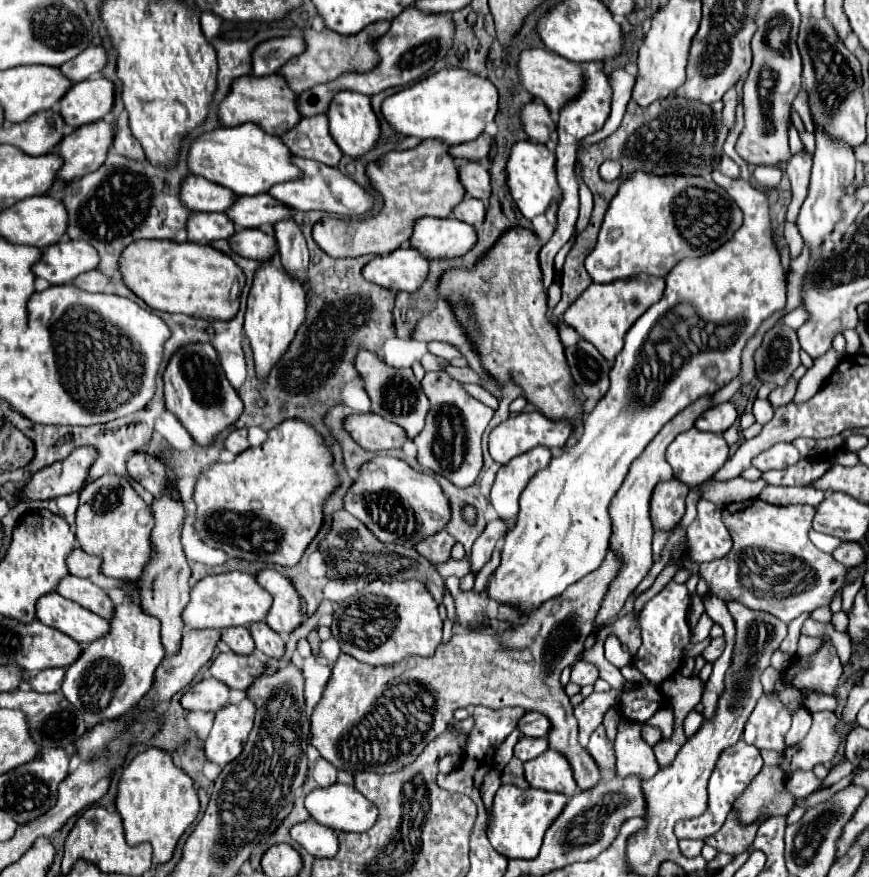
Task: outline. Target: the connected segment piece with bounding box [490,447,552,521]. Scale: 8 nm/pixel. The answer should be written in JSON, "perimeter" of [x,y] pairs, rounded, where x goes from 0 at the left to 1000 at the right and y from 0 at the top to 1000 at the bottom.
{"perimeter":[[[617,510],[614,514],[587,523],[582,530],[573,535],[564,562],[564,574],[575,592],[580,594],[594,592],[598,562],[603,560],[608,548],[633,528],[633,523],[635,523],[633,512]]]}

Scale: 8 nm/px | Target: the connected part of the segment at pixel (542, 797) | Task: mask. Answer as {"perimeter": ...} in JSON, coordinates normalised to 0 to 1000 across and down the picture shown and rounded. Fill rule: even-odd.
{"perimeter":[[[578,895],[571,902],[566,916],[566,934],[562,941],[562,957],[566,966],[585,979],[614,979],[624,964],[628,945],[635,941],[640,929],[649,922],[654,909],[647,904],[633,904],[624,900],[596,900],[591,895]]]}

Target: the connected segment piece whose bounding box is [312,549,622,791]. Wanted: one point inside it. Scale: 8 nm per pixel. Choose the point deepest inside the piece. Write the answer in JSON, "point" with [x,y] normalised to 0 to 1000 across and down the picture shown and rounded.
{"point":[405,828]}

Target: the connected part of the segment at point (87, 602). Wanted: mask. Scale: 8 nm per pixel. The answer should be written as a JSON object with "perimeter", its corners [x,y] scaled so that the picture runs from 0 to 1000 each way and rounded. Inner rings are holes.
{"perimeter":[[[76,656],[71,662],[69,662],[69,674],[67,674],[71,681],[76,683],[83,683],[87,685],[90,690],[108,697],[110,701],[124,706],[129,701],[129,685],[127,681],[115,674],[115,669],[106,667],[104,660],[92,660],[92,658],[85,658],[85,656]]]}

